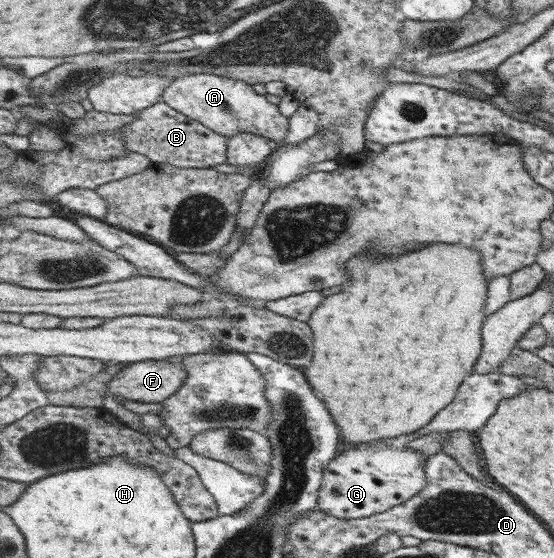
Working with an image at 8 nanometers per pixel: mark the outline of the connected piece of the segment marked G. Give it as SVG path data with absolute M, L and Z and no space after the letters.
M362 444L360 446L347 446L335 460L325 466L323 481L319 489L320 511L336 518L356 519L383 513L385 510L402 504L411 496L422 490L425 485L424 465L426 458L419 450L412 450L407 446L393 448L392 446L373 446Z

